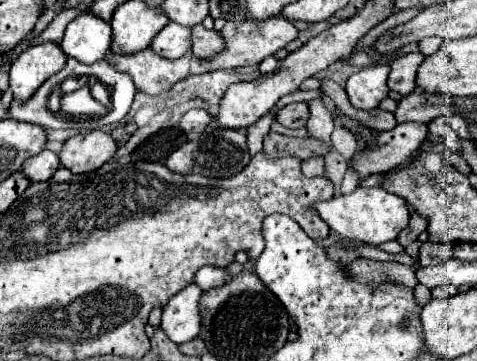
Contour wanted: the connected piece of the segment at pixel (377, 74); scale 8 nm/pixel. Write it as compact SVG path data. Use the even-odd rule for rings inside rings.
M374 65L374 67L364 67L358 73L354 73L348 83L346 83L346 93L350 97L350 103L356 109L374 109L378 103L388 95L388 75L390 67L388 65Z

